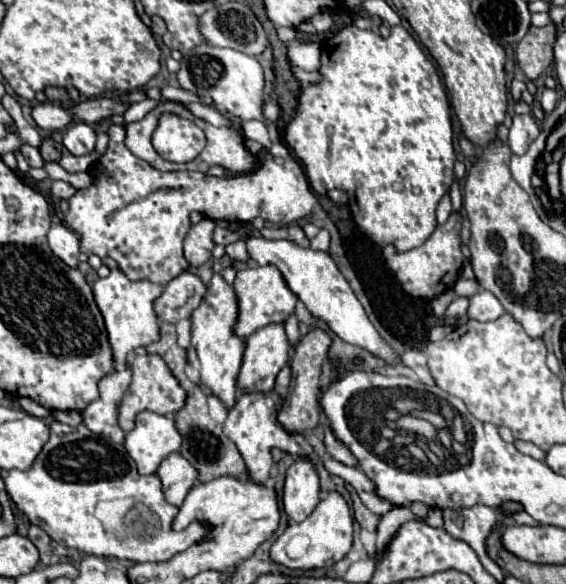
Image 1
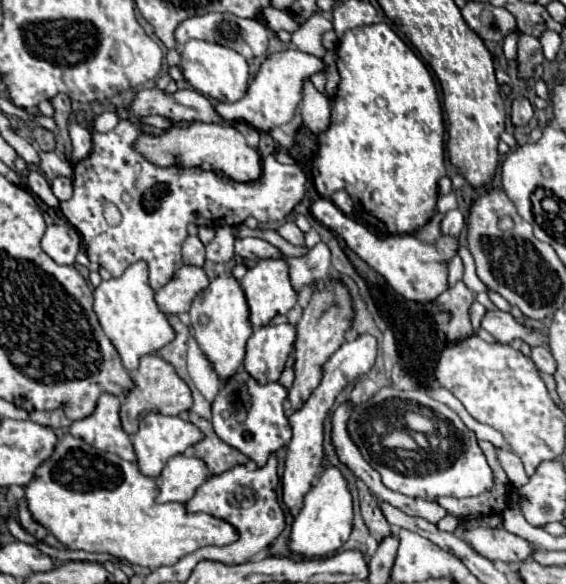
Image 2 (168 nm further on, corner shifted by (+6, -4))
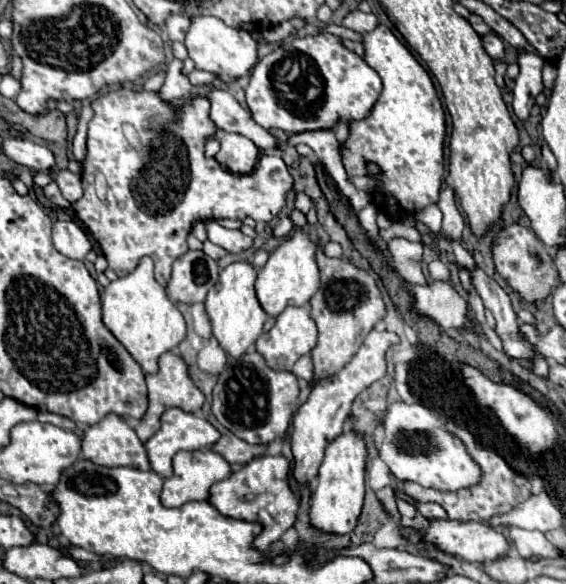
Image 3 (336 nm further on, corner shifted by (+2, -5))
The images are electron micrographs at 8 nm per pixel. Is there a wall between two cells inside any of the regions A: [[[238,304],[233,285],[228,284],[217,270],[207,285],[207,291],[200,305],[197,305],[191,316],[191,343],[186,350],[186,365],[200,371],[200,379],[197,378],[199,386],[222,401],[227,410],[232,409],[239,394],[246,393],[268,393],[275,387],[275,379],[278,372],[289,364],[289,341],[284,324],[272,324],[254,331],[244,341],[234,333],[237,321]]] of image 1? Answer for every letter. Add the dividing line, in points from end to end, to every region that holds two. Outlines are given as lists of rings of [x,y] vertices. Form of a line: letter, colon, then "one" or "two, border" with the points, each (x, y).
A: two, border (244, 341), (241, 365), (235, 379), (235, 388), (238, 394)

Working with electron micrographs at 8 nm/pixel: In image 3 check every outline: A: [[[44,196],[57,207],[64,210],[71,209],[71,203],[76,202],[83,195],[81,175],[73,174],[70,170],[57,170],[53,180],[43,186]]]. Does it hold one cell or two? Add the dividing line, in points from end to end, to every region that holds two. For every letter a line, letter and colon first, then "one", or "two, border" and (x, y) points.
A: two, border (54, 179), (59, 191), (71, 202)

